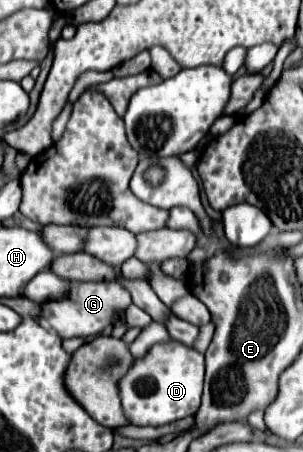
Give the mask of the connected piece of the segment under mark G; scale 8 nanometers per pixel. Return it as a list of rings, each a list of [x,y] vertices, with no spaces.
[[[116,280],[72,282],[72,292],[68,292],[68,296],[44,302],[44,312],[40,312],[40,320],[44,320],[44,324],[48,324],[48,328],[52,328],[62,338],[88,338],[100,334],[106,326],[110,326],[114,314],[118,310],[126,310],[130,304],[130,294],[120,284],[116,284]]]

